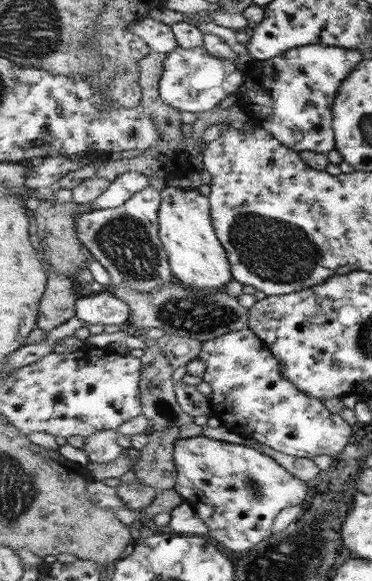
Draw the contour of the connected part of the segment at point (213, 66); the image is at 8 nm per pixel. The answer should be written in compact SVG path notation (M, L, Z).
M177 45L165 60L165 70L160 78L161 98L183 112L207 112L229 94L236 94L245 84L245 73L231 61L217 59L204 46L184 48Z

